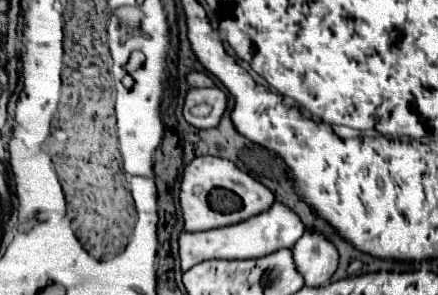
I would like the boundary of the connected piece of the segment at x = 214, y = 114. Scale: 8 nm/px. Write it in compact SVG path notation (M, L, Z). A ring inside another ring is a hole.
M217 87L189 89L185 95L183 117L189 125L207 129L219 123L225 111L225 93Z

